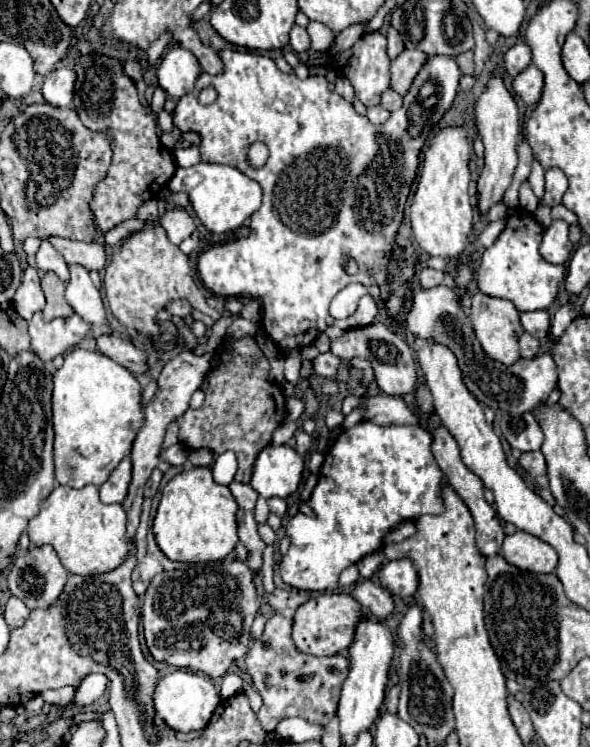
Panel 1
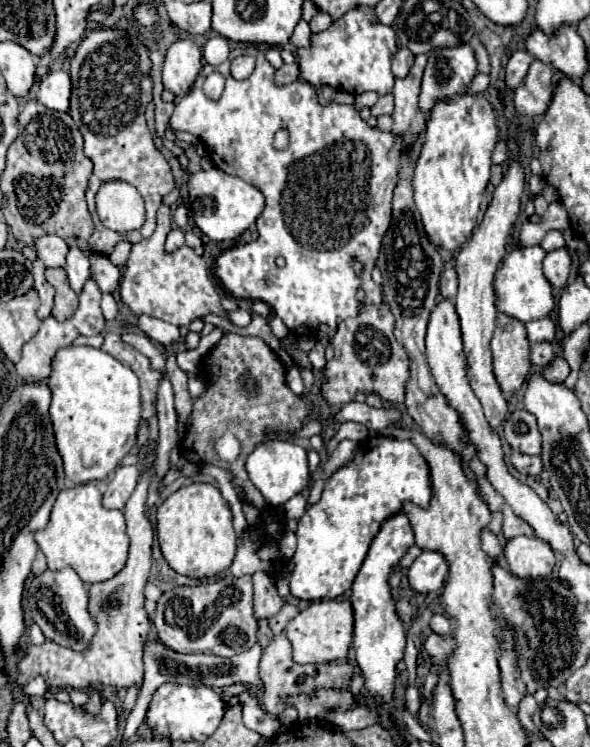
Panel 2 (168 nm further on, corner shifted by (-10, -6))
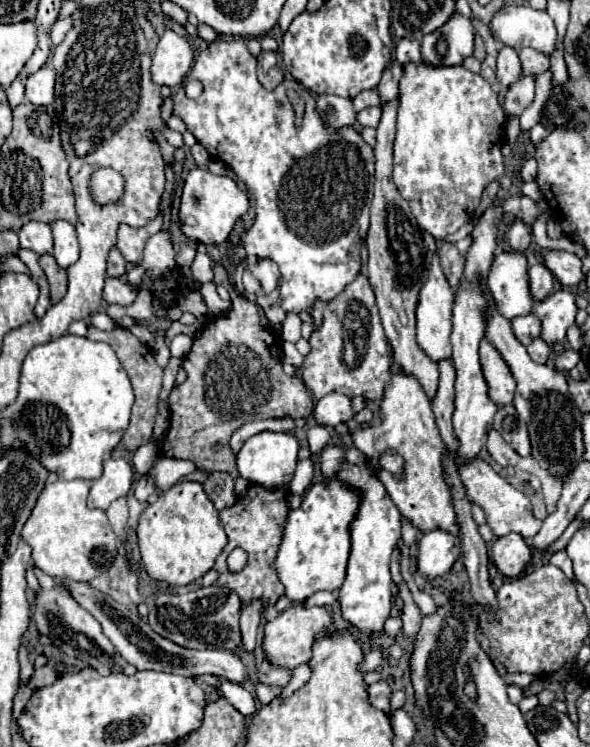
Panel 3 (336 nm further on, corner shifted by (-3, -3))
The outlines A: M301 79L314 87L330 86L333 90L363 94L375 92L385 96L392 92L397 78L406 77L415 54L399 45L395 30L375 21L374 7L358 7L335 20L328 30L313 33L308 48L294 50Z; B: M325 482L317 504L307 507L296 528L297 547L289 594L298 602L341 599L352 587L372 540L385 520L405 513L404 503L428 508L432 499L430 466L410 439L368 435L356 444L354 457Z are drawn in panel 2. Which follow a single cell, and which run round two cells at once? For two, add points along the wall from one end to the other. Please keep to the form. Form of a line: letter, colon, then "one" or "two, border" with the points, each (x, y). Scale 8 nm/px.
A: two, border (399, 45), (391, 57), (390, 66), (391, 72), (396, 78)
B: one

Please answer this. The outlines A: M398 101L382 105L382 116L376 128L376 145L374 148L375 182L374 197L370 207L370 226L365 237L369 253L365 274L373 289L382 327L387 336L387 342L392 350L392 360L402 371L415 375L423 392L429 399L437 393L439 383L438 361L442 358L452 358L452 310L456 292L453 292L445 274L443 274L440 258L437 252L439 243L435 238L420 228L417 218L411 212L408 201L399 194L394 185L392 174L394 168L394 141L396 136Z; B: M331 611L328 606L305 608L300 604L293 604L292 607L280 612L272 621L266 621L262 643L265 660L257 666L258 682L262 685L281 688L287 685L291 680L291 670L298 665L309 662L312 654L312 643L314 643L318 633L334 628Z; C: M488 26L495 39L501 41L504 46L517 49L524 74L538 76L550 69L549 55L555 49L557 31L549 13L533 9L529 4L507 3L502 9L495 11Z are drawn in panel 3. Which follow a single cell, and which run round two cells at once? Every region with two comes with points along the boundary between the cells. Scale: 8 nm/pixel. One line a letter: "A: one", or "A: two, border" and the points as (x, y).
A: two, border (436, 251), (429, 259), (428, 272), (417, 294), (415, 337), (416, 342), (437, 362)
B: two, border (265, 660), (278, 666), (290, 670)
C: two, border (518, 52), (523, 46), (532, 46), (548, 56)

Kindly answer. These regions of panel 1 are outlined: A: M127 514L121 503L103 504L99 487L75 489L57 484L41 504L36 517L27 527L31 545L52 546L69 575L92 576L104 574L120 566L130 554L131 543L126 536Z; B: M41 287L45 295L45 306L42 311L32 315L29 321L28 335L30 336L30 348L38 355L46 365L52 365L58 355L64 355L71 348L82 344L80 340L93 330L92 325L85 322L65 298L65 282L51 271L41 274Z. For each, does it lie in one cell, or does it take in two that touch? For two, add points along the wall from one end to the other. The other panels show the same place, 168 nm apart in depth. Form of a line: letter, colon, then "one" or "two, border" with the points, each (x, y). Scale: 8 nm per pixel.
A: one
B: two, border (41, 311), (40, 313), (45, 321), (49, 321), (54, 317), (75, 313)

